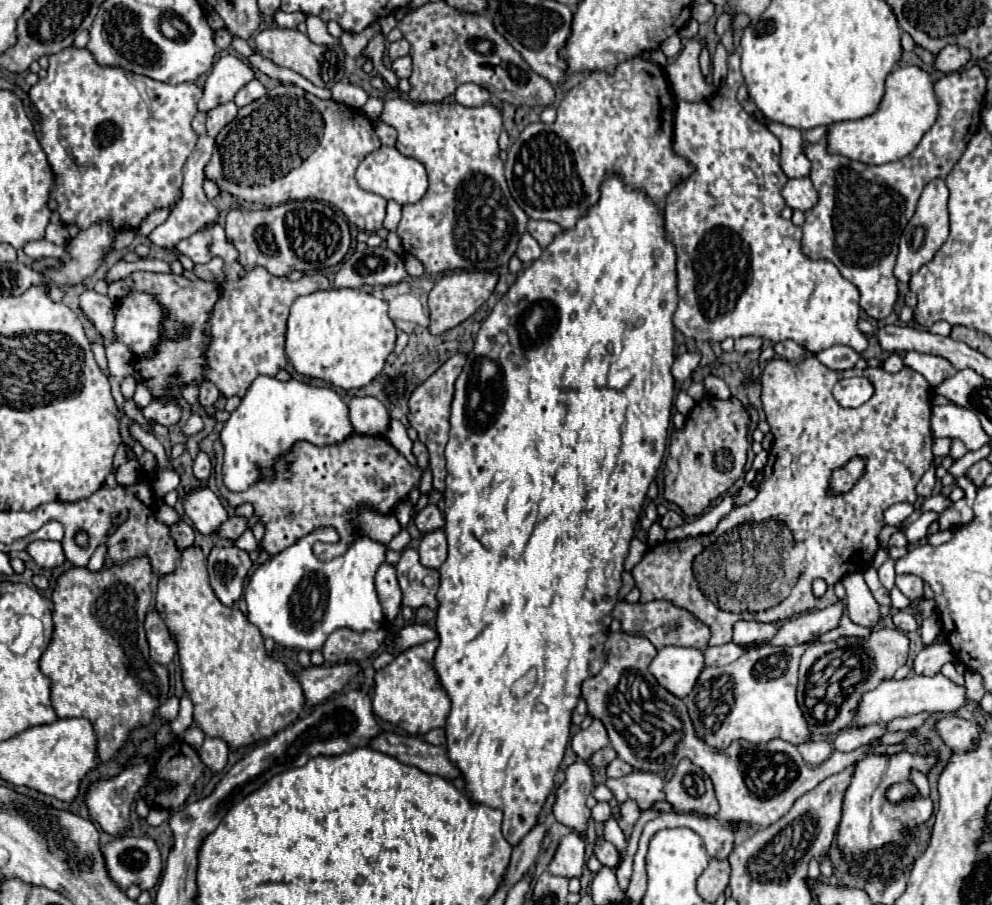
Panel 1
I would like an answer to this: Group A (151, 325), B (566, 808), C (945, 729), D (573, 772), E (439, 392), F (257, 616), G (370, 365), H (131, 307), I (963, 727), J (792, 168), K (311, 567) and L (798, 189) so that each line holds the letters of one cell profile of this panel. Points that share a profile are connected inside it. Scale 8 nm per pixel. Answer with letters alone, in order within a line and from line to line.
A H
B D
C I
E
F K
G
J
L

